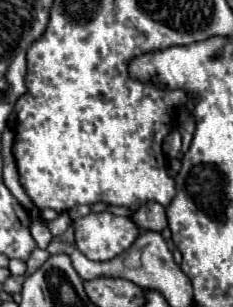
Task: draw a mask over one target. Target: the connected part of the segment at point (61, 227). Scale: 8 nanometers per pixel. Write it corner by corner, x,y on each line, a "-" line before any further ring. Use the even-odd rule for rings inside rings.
61,213
55,221
45,221
43,217
41,217
41,221
47,225
47,229
51,231
51,235
53,235
53,237
59,237
61,233
65,233
65,231
67,231
67,227
69,227
69,223
71,223
71,219
69,219
69,215
67,215
67,213

